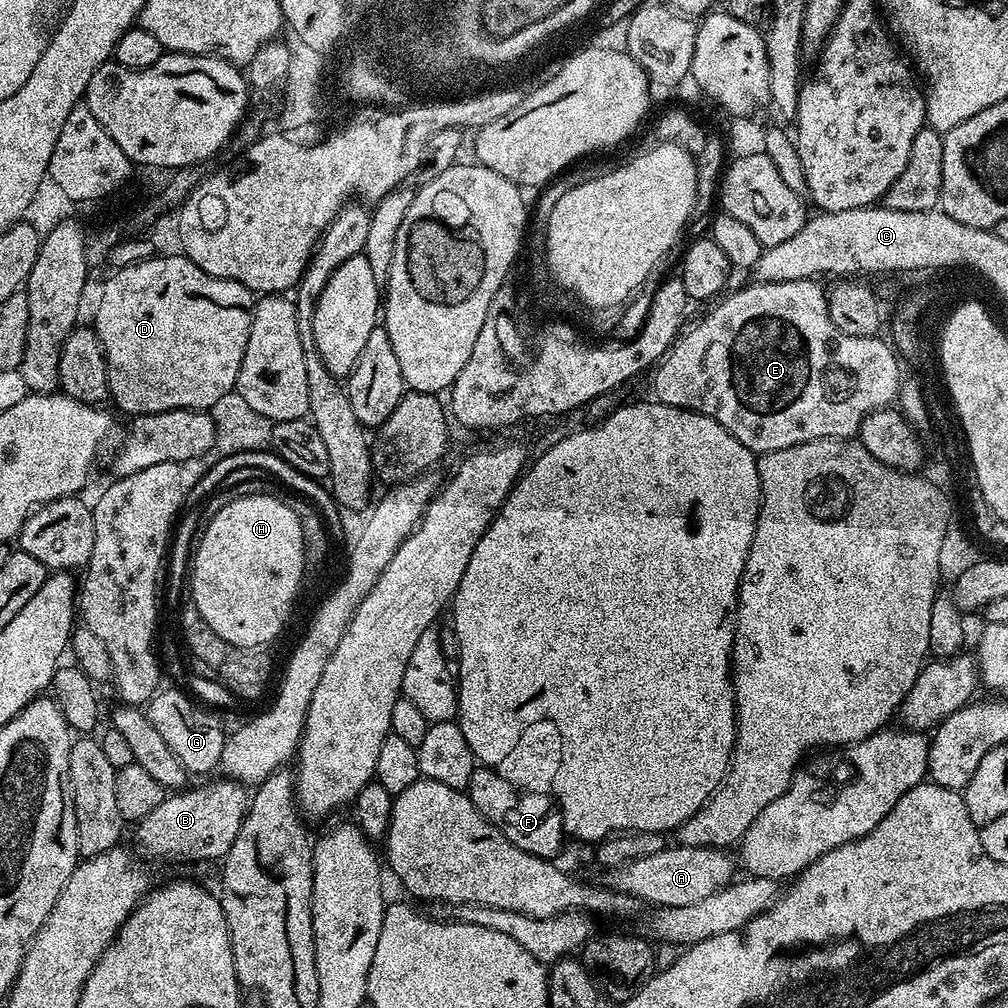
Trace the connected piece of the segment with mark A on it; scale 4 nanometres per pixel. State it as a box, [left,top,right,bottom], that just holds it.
[607,846,732,908]

